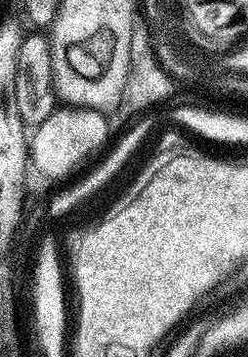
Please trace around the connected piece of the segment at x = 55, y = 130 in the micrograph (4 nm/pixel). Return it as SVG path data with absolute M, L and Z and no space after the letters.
M59 105L44 120L44 124L33 127L29 135L28 162L46 178L66 178L89 154L94 154L102 145L107 145L106 137L110 134L110 126L106 123L107 115L101 110Z

